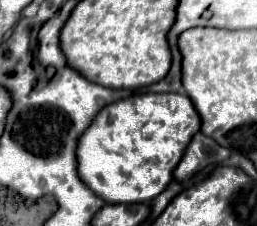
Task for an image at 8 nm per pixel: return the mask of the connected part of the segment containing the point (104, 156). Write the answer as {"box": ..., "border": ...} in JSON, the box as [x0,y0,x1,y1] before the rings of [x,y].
{"box":[77,93,199,203],"border":[[[143,93],[105,105],[79,137],[77,173],[85,185],[105,203],[145,203],[157,197],[173,179],[173,169],[183,157],[191,137],[199,131],[199,117],[183,93]]]}

